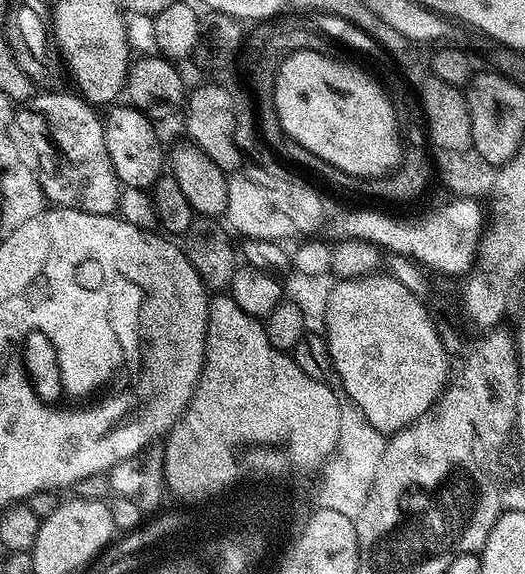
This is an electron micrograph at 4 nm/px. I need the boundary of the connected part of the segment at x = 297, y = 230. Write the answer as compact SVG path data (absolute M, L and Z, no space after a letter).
M246 165L229 176L228 205L224 219L246 239L287 241L297 235L309 236L310 231L323 224L324 214L321 197L304 180L277 175L266 167Z

